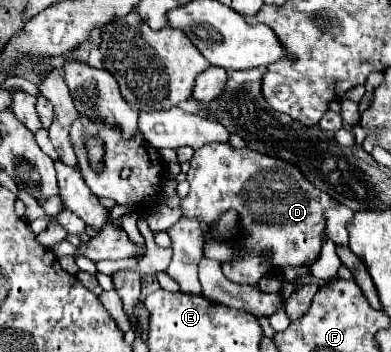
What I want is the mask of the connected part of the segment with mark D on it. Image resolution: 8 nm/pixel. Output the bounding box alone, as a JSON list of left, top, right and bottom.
[180,142,338,286]

